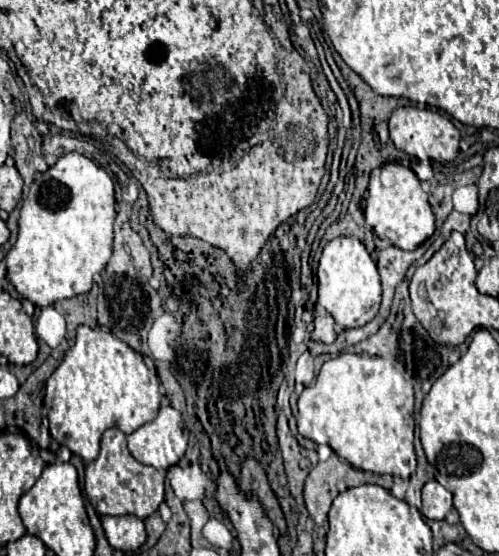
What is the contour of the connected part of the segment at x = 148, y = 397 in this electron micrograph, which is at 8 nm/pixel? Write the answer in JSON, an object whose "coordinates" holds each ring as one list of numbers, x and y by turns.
{"coordinates":[[78,326,74,346,46,382,43,402,48,408,52,438,90,462,98,456,100,438,106,428,122,428,124,434,132,434,156,418,160,398,158,376,146,368,142,354,107,329]]}

